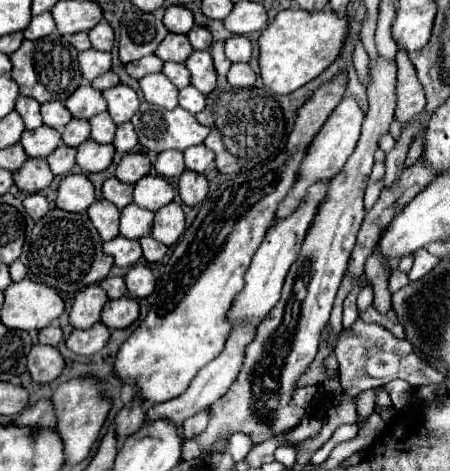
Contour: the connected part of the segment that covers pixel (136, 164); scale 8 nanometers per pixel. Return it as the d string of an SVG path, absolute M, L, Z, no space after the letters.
M128 152L122 156L120 164L116 166L116 178L126 182L126 184L134 184L142 176L146 176L150 172L150 168L152 168L152 164L150 164L150 158L146 154Z

